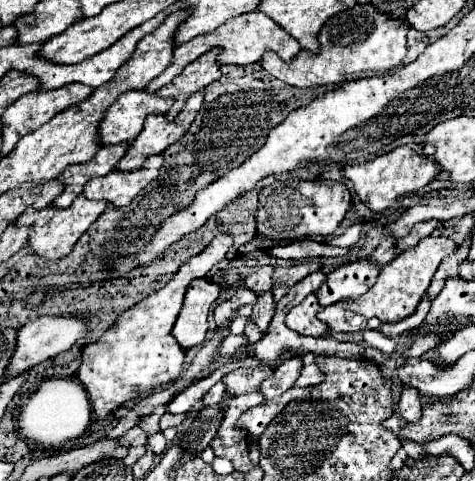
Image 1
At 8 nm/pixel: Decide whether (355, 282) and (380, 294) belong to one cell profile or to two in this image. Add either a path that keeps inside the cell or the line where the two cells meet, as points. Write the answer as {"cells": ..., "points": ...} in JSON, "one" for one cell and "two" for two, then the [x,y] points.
{"cells":"two","points":[[322,308],[333,305],[337,301],[364,295],[377,282],[378,276],[381,273],[380,266]]}

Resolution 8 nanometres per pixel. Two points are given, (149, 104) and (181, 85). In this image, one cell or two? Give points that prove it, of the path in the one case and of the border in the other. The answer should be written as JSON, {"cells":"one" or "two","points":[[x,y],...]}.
{"cells":"two","points":[[156,93],[158,98],[162,97],[174,100],[173,105],[171,105],[171,108],[167,111],[166,114]]}

